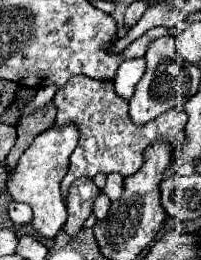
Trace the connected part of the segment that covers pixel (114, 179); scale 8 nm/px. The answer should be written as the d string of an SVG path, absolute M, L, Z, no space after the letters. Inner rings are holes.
M109 173L107 175L107 185L105 185L103 193L107 193L111 201L119 199L119 195L123 193L123 181L124 177L119 175L119 173Z

